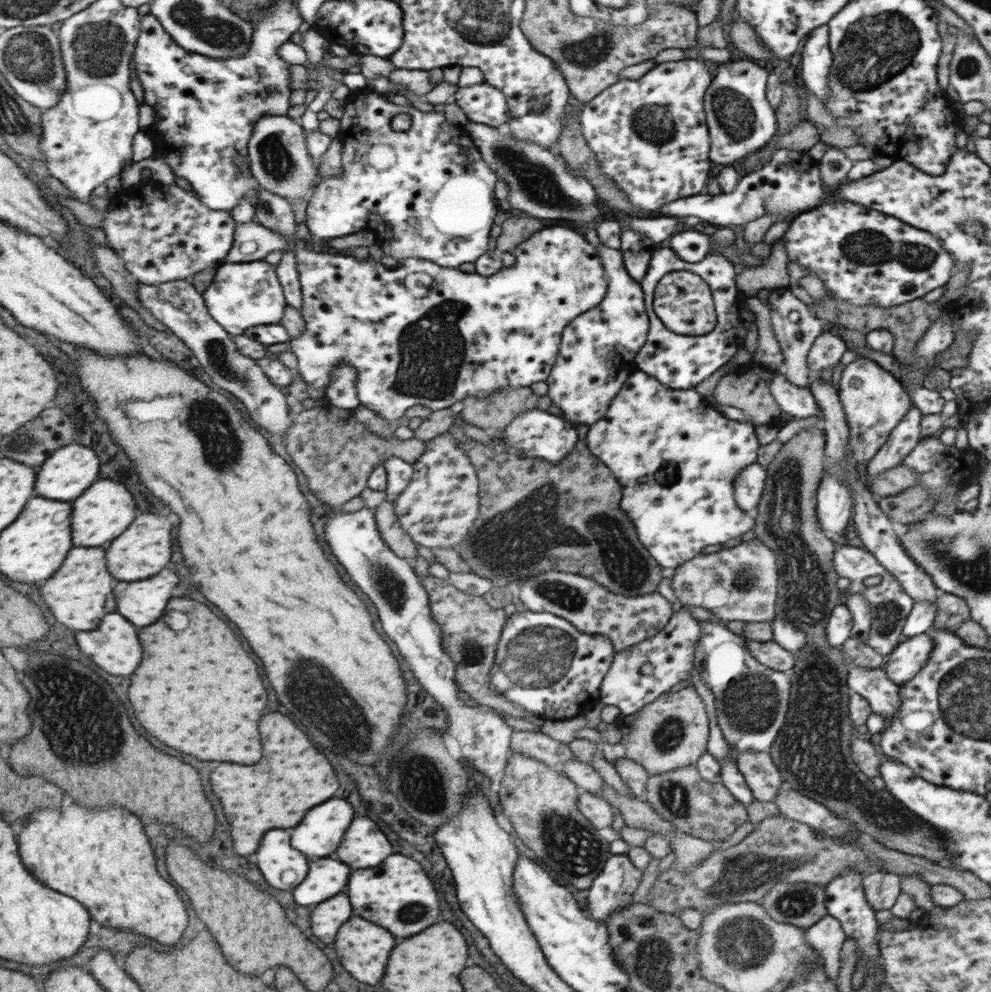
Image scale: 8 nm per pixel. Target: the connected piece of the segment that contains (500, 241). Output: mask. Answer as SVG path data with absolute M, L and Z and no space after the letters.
M513 215L501 220L500 227L501 232L494 240L494 248L497 253L511 252L533 233L541 230L543 224L539 219L519 218L519 216Z

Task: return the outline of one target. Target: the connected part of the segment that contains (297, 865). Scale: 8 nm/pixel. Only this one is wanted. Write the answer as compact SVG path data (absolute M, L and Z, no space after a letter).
M269 830L257 850L257 864L265 880L281 890L299 886L309 872L309 860L291 846L289 830Z

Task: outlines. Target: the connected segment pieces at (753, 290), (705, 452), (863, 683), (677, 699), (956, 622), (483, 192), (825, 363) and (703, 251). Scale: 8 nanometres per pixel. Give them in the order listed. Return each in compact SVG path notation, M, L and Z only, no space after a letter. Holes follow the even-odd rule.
M778 239L771 245L770 254L759 268L747 267L737 274L737 290L741 290L746 298L756 297L761 289L773 291L785 284L786 264L782 240Z
M637 369L636 372L630 374L625 385L611 399L605 414L597 422L584 429L583 436L591 453L596 455L612 471L612 474L623 487L623 495L620 498L621 510L632 520L640 542L645 547L648 547L648 553L652 554L653 558L668 571L674 570L680 564L695 557L703 547L711 546L711 544L720 545L726 540L731 540L731 538L741 538L742 534L745 534L747 530L751 530L755 526L751 514L741 510L736 505L732 495L732 478L736 477L736 474L740 473L740 470L744 469L744 466L755 462L757 446L759 444L757 444L755 434L753 434L753 425L737 422L737 420L733 419L727 420L727 418L719 416L714 409L711 410L707 404L703 404L701 396L695 392L695 389L669 389L663 383L657 382L656 378L651 378Z
M847 662L849 689L867 700L871 713L889 718L901 704L898 686L882 669L858 668Z
M689 685L678 692L661 694L639 712L617 716L617 727L624 732L621 743L625 747L625 758L643 767L648 777L695 766L697 759L705 752L709 722L701 702L695 689Z
M938 592L935 606L936 613L932 627L937 630L955 632L963 622L969 619L969 609L965 601L958 596Z
M358 89L350 91L349 96L346 98L344 104L343 118L340 118L340 130L337 137L343 142L342 152L342 169L341 178L338 180L327 179L321 181L319 188L312 194L311 200L308 201L308 209L306 210L307 218L305 224L312 234L312 239L308 241L311 245L326 244L327 240L333 238L341 238L341 236L349 236L359 230L369 229L377 234L377 240L387 242L385 246L381 244L381 248L389 248L389 250L381 250L385 256L391 256L395 260L403 260L403 258L423 258L429 262L435 262L437 266L445 268L457 268L463 262L473 262L478 256L487 252L487 234L489 228L493 224L493 216L495 216L495 198L493 198L493 184L497 180L495 172L488 166L484 160L479 156L477 148L473 146L470 138L459 138L461 130L451 128L451 123L447 122L445 115L441 109L433 110L430 112L417 112L411 107L395 105L389 101L388 96L392 94L391 91L377 93L372 89ZM399 113L406 113L410 118L411 124L409 128L404 131L396 131L391 128L391 121L393 116Z
M824 328L812 342L807 353L808 369L823 370L823 368L835 368L839 364L841 354L845 352L846 344L840 336L828 333Z
M684 228L669 237L669 248L685 262L699 262L710 250L709 234Z

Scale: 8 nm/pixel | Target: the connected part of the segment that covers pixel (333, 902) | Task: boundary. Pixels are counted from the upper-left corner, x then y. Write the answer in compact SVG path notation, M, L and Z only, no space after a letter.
M339 894L337 898L329 898L329 902L319 904L311 913L311 927L315 937L324 943L335 942L339 928L349 920L351 906L349 896Z

